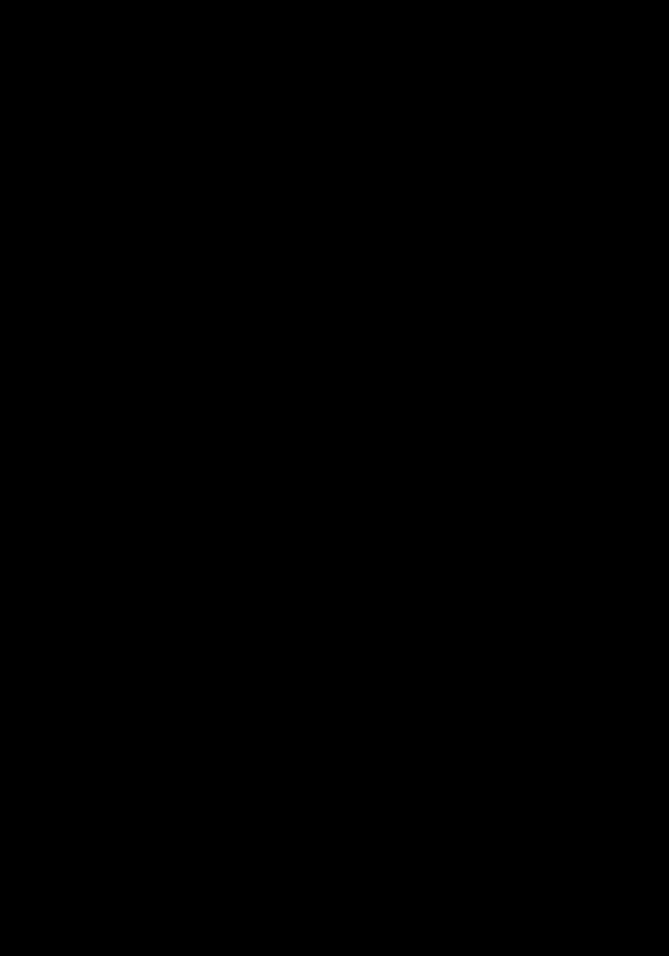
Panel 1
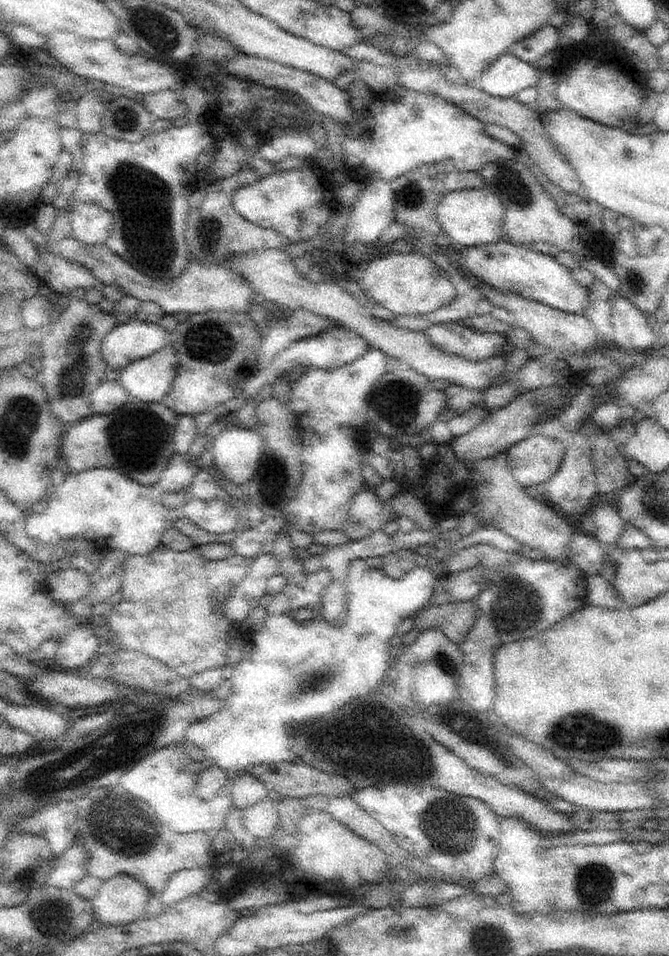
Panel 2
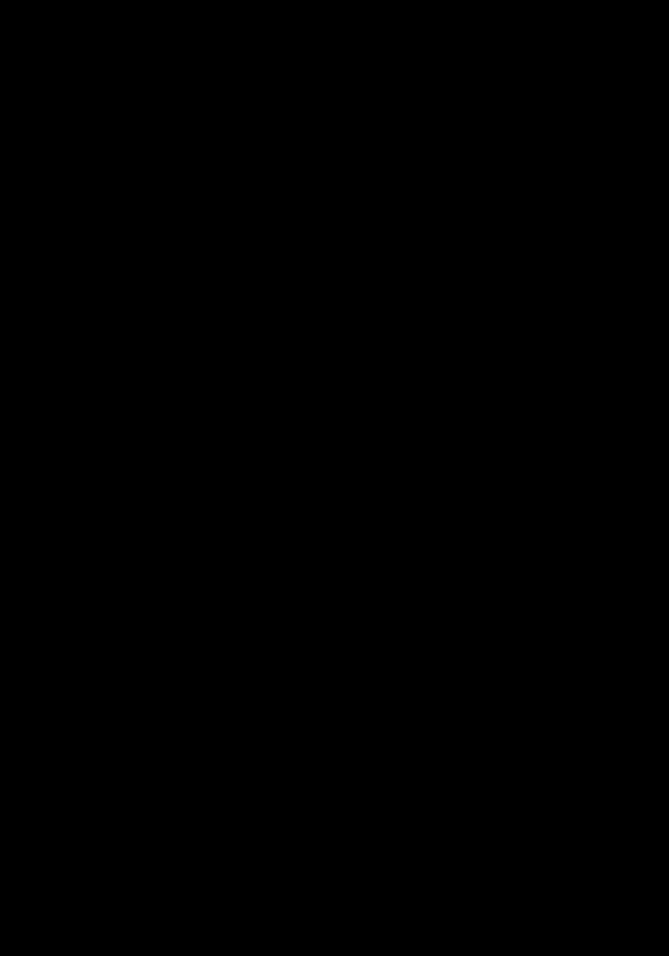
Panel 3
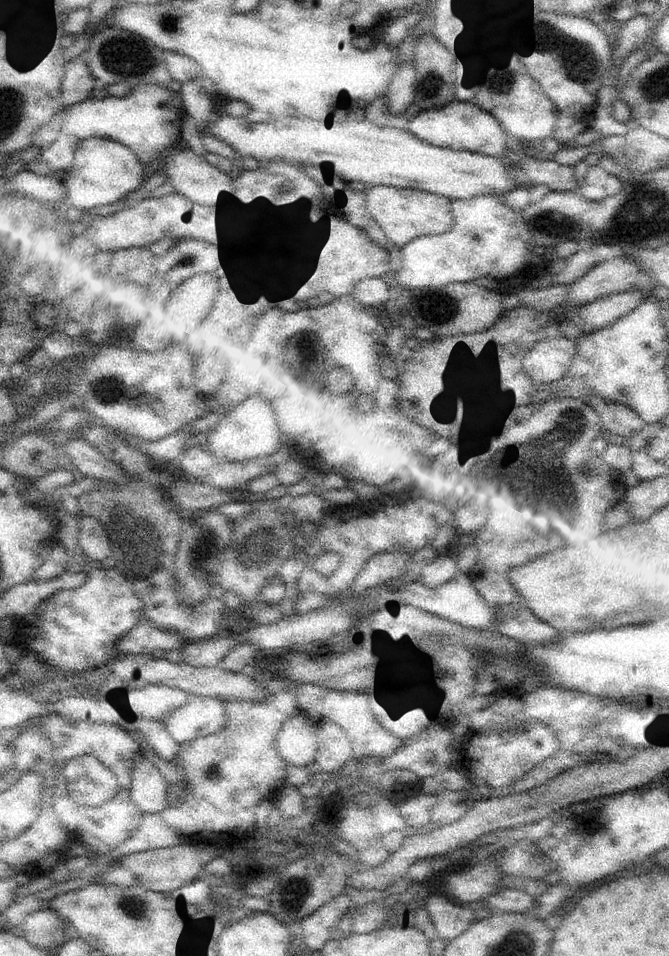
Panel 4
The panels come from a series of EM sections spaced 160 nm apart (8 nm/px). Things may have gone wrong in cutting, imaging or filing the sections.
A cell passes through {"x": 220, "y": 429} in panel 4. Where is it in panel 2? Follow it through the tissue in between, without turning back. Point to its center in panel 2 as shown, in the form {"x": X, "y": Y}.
{"x": 237, "y": 452}

